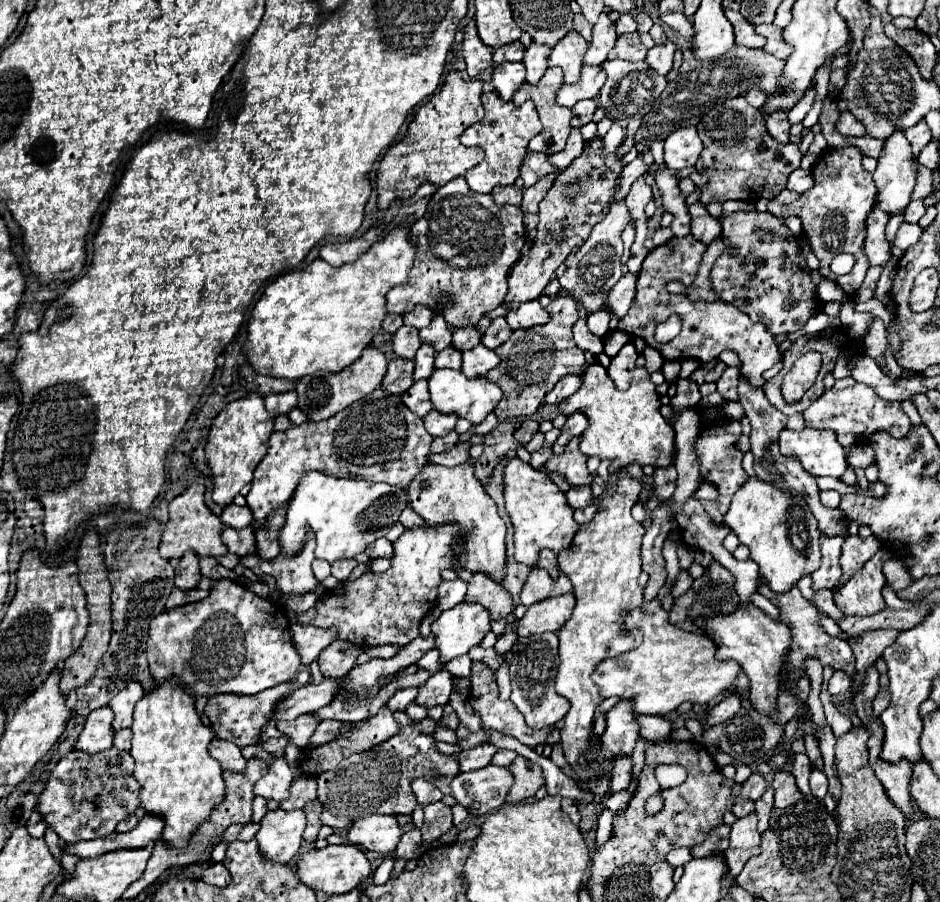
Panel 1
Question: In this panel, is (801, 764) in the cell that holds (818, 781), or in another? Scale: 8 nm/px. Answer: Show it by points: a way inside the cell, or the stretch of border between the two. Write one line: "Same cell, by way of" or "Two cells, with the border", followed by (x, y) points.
Two cells, with the border (810, 794), (811, 788), (809, 779), (813, 769)

